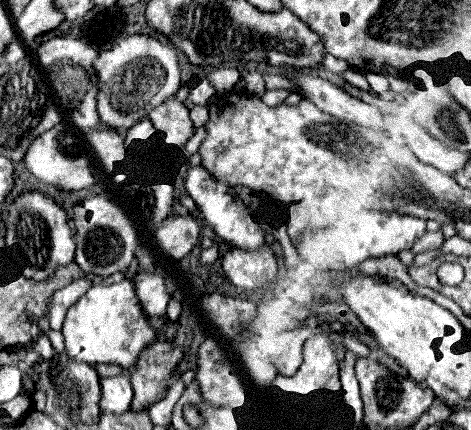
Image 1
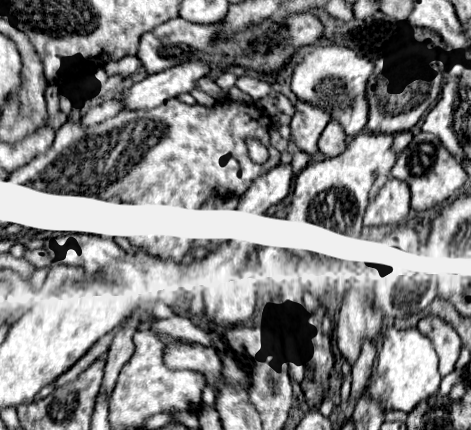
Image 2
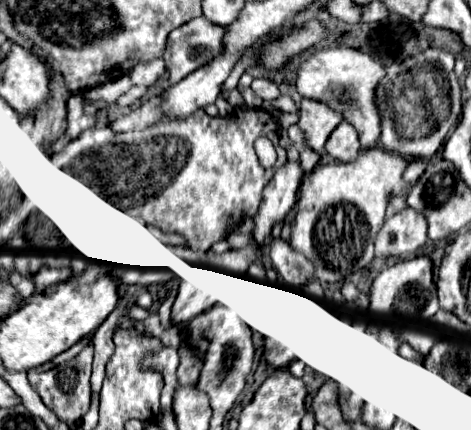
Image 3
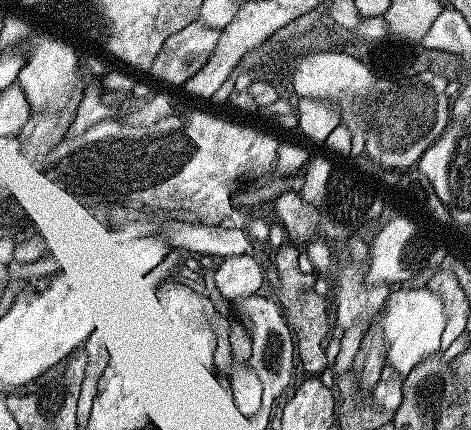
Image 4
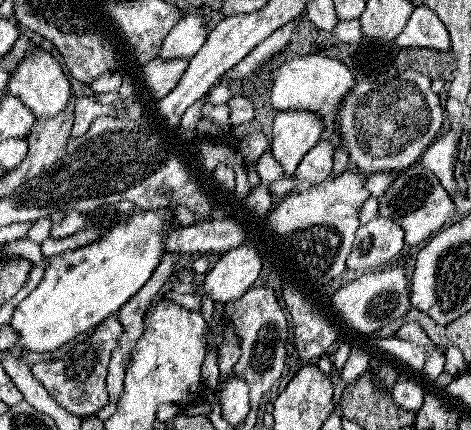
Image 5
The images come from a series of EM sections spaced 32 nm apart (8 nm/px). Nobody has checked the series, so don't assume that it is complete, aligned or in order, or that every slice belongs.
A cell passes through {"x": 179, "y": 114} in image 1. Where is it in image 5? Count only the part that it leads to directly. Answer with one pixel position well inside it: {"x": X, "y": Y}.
{"x": 292, "y": 137}

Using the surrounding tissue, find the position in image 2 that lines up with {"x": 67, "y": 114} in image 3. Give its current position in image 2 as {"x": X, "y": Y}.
{"x": 47, "y": 108}

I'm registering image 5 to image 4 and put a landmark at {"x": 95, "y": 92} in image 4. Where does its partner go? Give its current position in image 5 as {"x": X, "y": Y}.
{"x": 86, "y": 95}

